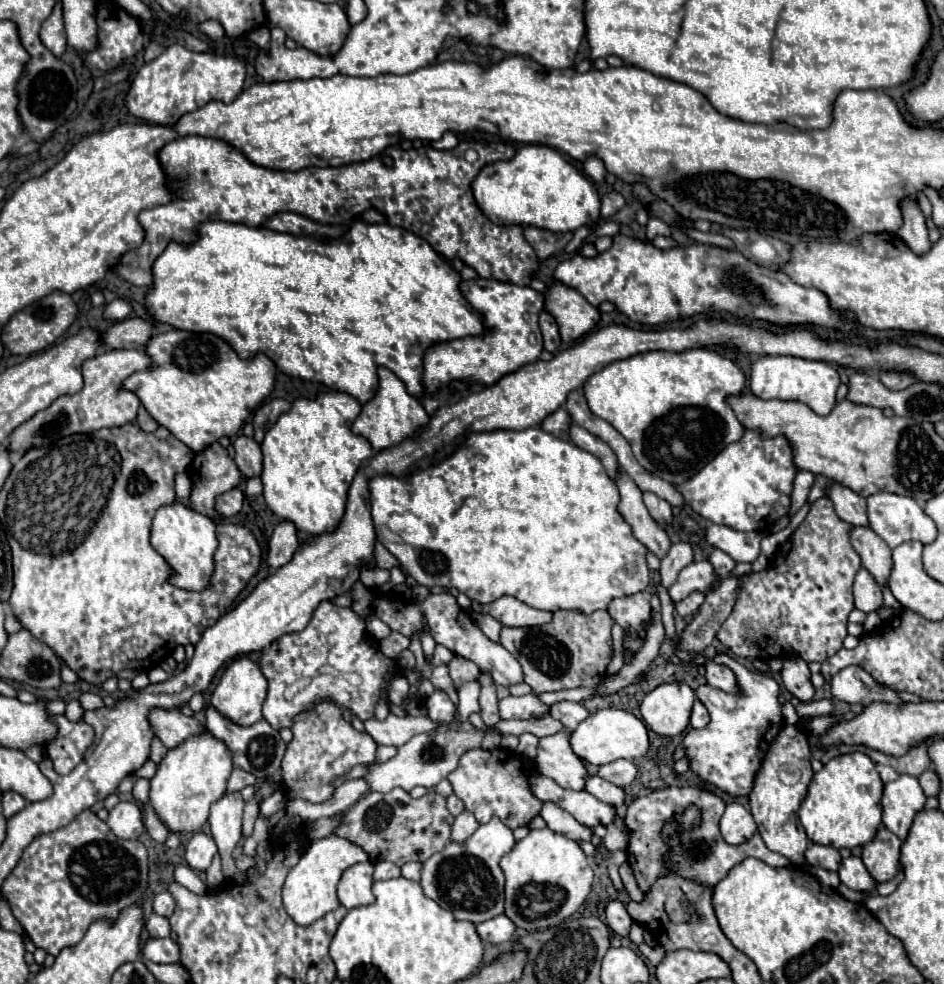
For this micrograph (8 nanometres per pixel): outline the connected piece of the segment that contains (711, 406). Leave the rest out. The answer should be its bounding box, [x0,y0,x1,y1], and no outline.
[584,348,744,484]

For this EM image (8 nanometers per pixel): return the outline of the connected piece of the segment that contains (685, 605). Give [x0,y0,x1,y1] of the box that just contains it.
[676,592,706,616]

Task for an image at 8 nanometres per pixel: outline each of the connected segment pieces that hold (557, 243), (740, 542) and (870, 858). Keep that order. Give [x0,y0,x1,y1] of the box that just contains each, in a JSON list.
[[524,226,572,260],[704,524,760,562],[862,826,902,884]]

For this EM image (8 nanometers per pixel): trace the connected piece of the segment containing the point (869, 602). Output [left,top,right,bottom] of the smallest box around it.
[854,568,882,612]

